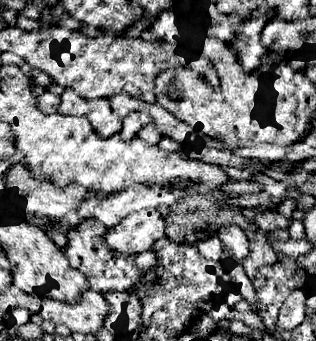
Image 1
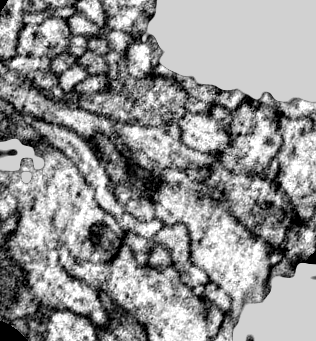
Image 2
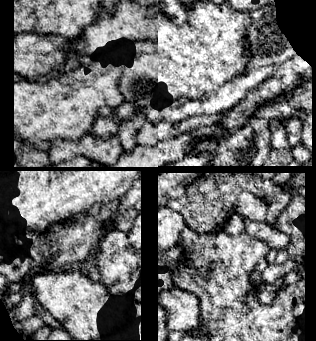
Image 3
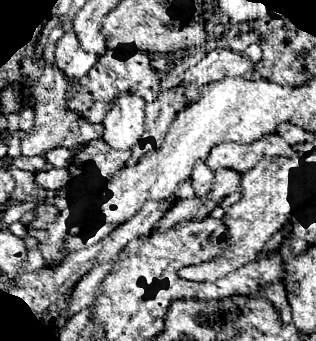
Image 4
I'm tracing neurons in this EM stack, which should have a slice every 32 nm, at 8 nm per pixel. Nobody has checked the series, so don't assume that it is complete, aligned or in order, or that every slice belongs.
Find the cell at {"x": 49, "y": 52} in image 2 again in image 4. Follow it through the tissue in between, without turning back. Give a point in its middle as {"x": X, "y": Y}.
{"x": 8, "y": 253}

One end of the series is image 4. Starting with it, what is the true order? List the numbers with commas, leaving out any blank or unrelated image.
4, 1, 3, 2

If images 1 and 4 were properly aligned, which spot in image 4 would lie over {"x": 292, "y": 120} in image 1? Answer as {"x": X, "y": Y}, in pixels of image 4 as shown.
{"x": 119, "y": 309}

